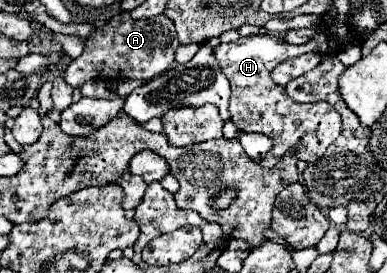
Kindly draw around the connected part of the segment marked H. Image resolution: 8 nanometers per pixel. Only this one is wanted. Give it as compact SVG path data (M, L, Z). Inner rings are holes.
M322 20L325 26L318 28L319 36L303 46L291 46L281 38L273 38L267 34L243 36L233 44L219 44L213 48L213 56L217 58L221 72L231 82L231 122L241 132L263 132L273 140L273 148L259 160L263 168L273 168L289 150L295 150L293 156L305 162L317 162L325 150L337 140L341 130L341 116L327 102L319 104L297 104L287 94L285 88L277 86L269 74L271 70L285 62L287 58L301 56L305 52L327 54L329 50L341 50L345 44L335 36L335 20ZM299 144L299 148L297 148Z

